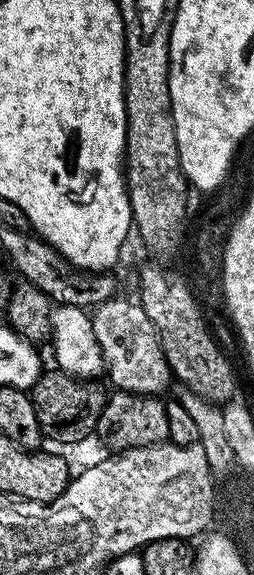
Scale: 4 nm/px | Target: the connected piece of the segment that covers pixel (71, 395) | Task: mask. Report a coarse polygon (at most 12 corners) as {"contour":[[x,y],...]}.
{"contour":[[63,370],[30,390],[40,431],[60,444],[96,432],[105,393]]}

